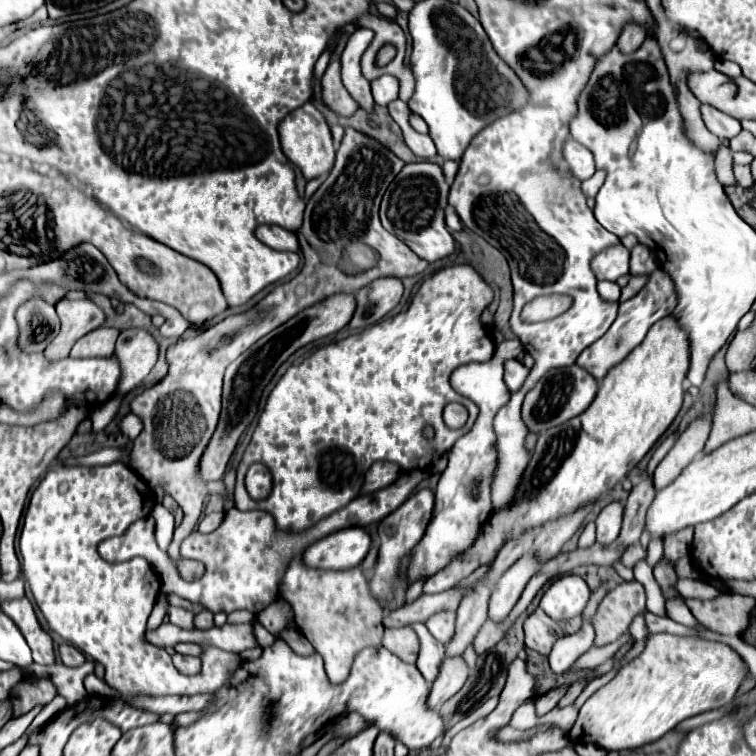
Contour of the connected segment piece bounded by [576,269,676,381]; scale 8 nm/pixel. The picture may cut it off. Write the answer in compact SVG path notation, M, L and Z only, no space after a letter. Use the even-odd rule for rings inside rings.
M656 269L650 275L648 283L644 285L644 289L638 295L634 295L632 299L620 303L618 319L612 323L612 327L608 329L608 333L602 335L588 349L584 349L580 353L580 357L578 357L576 363L582 369L586 369L596 381L602 381L612 367L616 367L618 363L622 363L622 359L626 359L626 355L644 341L644 337L650 331L650 327L654 323L658 323L660 319L668 317L674 311L674 307L676 307L676 291L674 291L674 285L672 285L670 277L662 269Z

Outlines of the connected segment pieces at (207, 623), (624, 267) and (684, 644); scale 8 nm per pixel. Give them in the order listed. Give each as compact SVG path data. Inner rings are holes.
M202 609L200 613L194 615L194 627L196 629L210 629L214 625L212 621L212 613L208 609Z
M618 243L594 257L592 271L596 273L598 279L616 281L618 277L628 273L628 259L630 259L630 251L622 243Z
M670 633L648 635L644 651L638 657L634 657L630 663L626 663L608 685L600 687L582 705L570 737L576 743L594 743L606 751L642 747L650 741L660 739L662 735L672 731L680 721L688 717L728 705L746 677L748 677L746 663L732 647L724 643L708 641L700 635L690 635L690 637L670 635Z

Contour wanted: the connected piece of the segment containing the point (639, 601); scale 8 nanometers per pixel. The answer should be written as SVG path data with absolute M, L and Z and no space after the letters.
M626 581L606 593L594 613L594 647L604 647L628 631L632 619L646 611L644 587L638 581Z

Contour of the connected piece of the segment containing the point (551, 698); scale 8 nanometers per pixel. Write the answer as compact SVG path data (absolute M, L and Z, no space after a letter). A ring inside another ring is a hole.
M560 685L560 687L550 689L548 693L544 693L544 695L534 703L534 705L536 705L536 715L544 715L544 713L548 713L550 709L554 709L554 707L558 705L558 701L564 697L566 689L568 689L568 685Z

